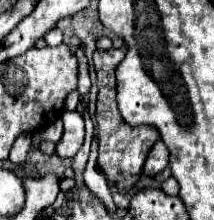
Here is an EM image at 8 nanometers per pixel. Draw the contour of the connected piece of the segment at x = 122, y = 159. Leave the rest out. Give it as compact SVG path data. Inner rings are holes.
M126 46L118 48L118 50L106 50L106 52L94 52L92 54L92 62L96 68L96 80L98 80L98 98L96 98L96 124L98 124L98 132L100 132L100 156L98 156L98 170L124 194L130 188L136 186L140 174L142 174L142 166L144 160L152 148L152 144L160 138L158 130L152 126L136 126L130 128L116 106L116 78L114 78L114 70L118 66L118 62L124 58Z

